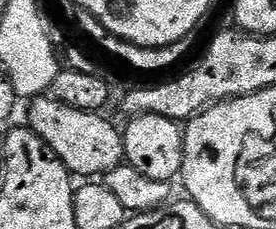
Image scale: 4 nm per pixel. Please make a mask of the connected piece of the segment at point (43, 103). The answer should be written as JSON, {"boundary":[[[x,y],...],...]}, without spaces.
{"boundary":[[[50,94],[34,97],[30,104],[26,123],[42,138],[45,146],[57,154],[68,172],[76,177],[83,176],[79,178],[99,178],[124,163],[123,133],[106,120],[106,115],[73,110],[73,106],[65,106]]]}

